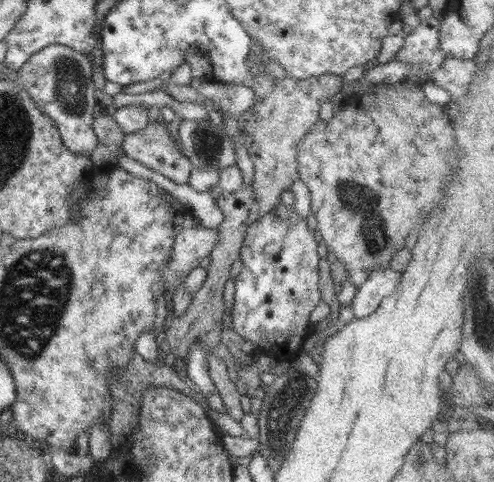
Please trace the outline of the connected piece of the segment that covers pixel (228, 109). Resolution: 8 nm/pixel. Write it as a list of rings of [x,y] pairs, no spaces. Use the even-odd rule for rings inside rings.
[[[193,78],[191,86],[202,96],[215,102],[219,108],[225,110],[223,115],[223,128],[230,138],[233,139],[233,147],[236,153],[236,165],[240,168],[243,176],[243,187],[252,184],[254,176],[254,164],[249,156],[248,148],[244,147],[245,137],[239,130],[238,117],[246,112],[255,101],[255,92],[243,84],[236,83],[211,83],[206,80]]]

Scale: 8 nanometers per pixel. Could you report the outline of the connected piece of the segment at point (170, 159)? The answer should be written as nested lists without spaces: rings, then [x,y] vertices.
[[[148,123],[142,130],[126,133],[120,148],[172,182],[186,184],[194,166],[176,146],[167,124]]]

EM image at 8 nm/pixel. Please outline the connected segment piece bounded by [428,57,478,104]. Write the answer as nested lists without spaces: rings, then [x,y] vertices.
[[[446,57],[440,68],[429,73],[432,84],[450,92],[452,104],[467,93],[470,83],[478,73],[478,62],[474,59]]]

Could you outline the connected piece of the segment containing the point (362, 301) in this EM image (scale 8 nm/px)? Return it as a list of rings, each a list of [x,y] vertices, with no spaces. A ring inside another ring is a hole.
[[[387,267],[376,269],[357,289],[352,300],[353,316],[366,318],[380,307],[382,300],[392,295],[398,287],[401,274]]]

